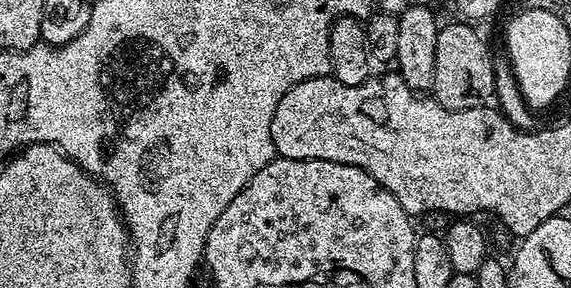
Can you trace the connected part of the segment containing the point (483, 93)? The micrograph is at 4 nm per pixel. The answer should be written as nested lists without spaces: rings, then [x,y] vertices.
[[[467,21],[444,22],[437,33],[437,54],[433,56],[433,85],[430,94],[445,109],[464,111],[486,107],[495,99],[492,48]]]

